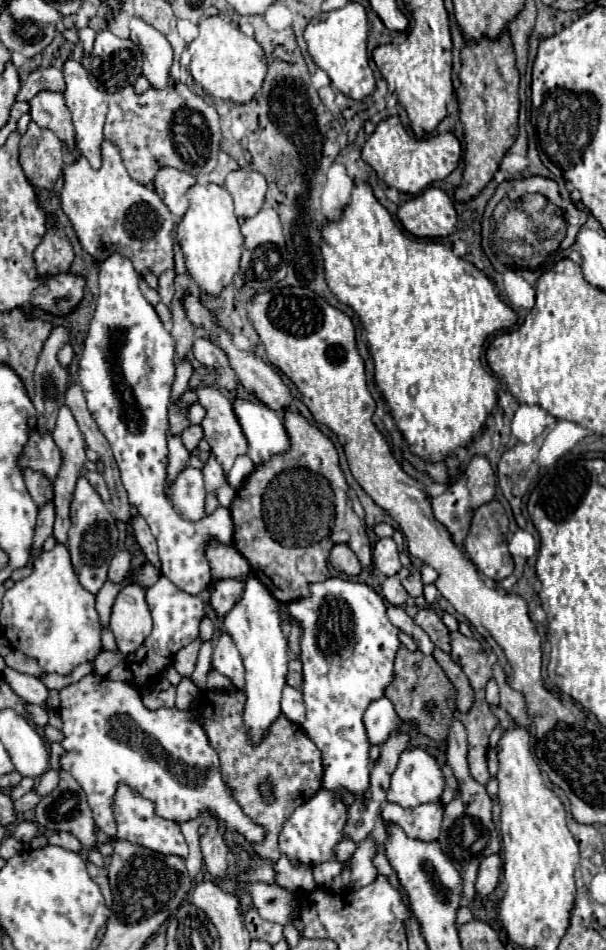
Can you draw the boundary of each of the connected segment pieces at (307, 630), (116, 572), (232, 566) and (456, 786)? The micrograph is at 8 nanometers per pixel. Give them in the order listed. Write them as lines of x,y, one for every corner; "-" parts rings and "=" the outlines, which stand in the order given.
325,579
323,583
309,583
309,597
285,603
287,615
301,627
301,661
303,661
303,699
307,707
307,721
303,731
323,753
323,787
347,789
351,793
369,793
369,741
363,727
363,713
371,701
383,697
385,687
393,677
393,661
399,649
395,629
385,617
383,597
363,583
347,579
=
127,549
117,551
117,555
113,557
111,567
109,567
109,579
119,583
129,569
131,569
131,555
129,555
129,551
=
209,539
205,545
205,557
213,579
243,579
251,571
247,559
233,547
233,543
=
447,763
441,767
441,771
443,771
443,777
445,777
445,789
443,789
443,795
441,795
441,803
447,805
447,803
451,803
451,801
459,795
461,783
459,783
459,779
453,775
453,769
451,769

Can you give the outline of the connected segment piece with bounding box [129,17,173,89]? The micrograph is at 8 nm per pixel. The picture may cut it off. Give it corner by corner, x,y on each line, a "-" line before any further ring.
131,17
129,27
131,41
143,53
143,75
149,79
151,87
161,89
169,81
169,67
173,61
173,49
169,41
155,27
147,25
139,17

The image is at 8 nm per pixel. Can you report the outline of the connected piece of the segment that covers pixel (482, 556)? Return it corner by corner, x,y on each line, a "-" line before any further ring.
493,499
475,511
469,535
463,543
465,557
477,567
479,573
483,573
485,577
489,577
493,581
503,581
505,577
509,577
513,573
513,559
511,559
511,553
507,551
507,541
505,541
507,525
509,525
509,519
507,519
505,509
501,507
499,501

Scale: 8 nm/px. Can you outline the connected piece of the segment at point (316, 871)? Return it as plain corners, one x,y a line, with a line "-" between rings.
350,858
344,862
327,861
312,869
313,878
317,886
328,887
333,877
337,876
345,867
350,867

